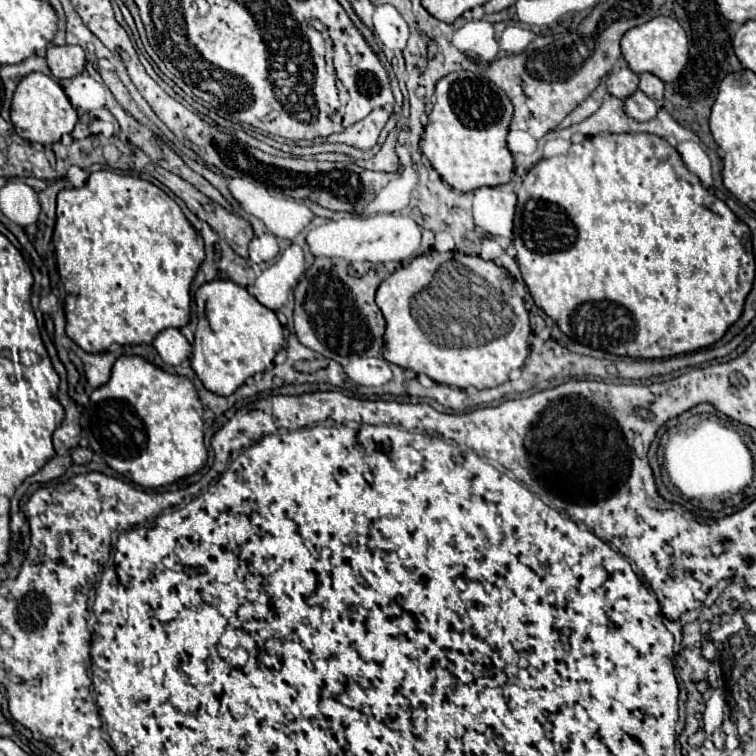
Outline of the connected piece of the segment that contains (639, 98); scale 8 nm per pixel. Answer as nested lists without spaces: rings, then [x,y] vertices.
[[[636,91],[634,95],[630,95],[630,97],[624,99],[624,111],[630,117],[638,119],[638,121],[652,119],[658,113],[658,109],[660,107],[656,105],[656,101],[650,99],[650,97],[646,97],[646,93],[642,93],[642,91]]]

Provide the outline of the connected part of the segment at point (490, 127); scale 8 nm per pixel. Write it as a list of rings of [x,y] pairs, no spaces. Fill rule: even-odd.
[[[458,71],[436,83],[434,109],[420,143],[440,177],[458,191],[474,191],[484,185],[504,185],[512,179],[514,161],[506,145],[506,133],[514,117],[510,97],[482,73]]]

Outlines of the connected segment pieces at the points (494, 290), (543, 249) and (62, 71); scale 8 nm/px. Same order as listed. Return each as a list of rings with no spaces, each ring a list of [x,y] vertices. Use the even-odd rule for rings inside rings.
[[[438,253],[418,255],[406,267],[394,271],[384,279],[376,293],[376,303],[386,319],[384,333],[384,359],[396,363],[402,369],[412,369],[414,373],[424,373],[436,383],[456,385],[460,389],[476,387],[496,387],[508,381],[510,373],[520,369],[530,353],[528,337],[532,333],[528,311],[522,297],[514,289],[514,279],[504,275],[504,271],[494,261],[484,261],[480,257],[462,253]]]
[[[606,133],[574,143],[566,155],[556,155],[538,161],[524,177],[518,189],[518,205],[514,217],[514,247],[518,251],[516,261],[534,303],[552,317],[562,333],[580,345],[600,349],[622,357],[660,359],[674,357],[690,351],[698,351],[714,345],[742,315],[742,305],[754,285],[754,247],[750,241],[750,227],[740,221],[734,211],[720,201],[714,193],[702,187],[700,179],[690,173],[680,153],[662,137],[650,133]]]
[[[52,45],[46,53],[46,63],[54,77],[70,79],[84,71],[86,65],[84,49],[78,45],[62,45],[62,47]]]

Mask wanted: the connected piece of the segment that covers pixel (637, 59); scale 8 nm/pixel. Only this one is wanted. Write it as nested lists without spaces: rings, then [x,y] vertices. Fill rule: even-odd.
[[[654,17],[622,37],[622,55],[634,73],[654,73],[662,81],[676,81],[688,61],[688,37],[674,17]]]

